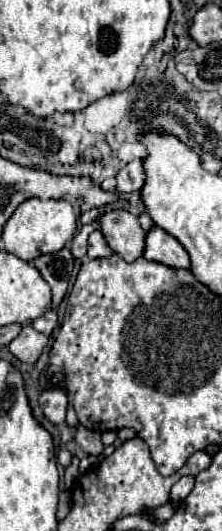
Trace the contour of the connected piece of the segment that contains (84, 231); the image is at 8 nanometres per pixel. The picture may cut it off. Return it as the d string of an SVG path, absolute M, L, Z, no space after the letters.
M99 220L93 222L93 224L83 226L83 228L79 230L79 234L75 236L75 240L71 242L71 252L73 252L75 258L83 258L83 256L85 256L85 252L87 252L87 236L89 236L95 228L99 228Z

